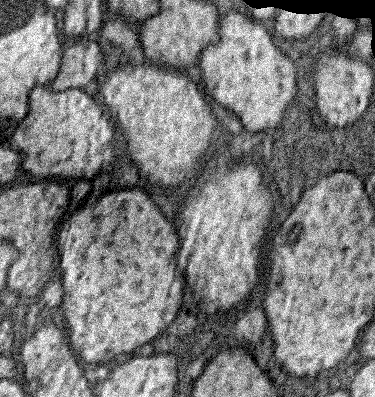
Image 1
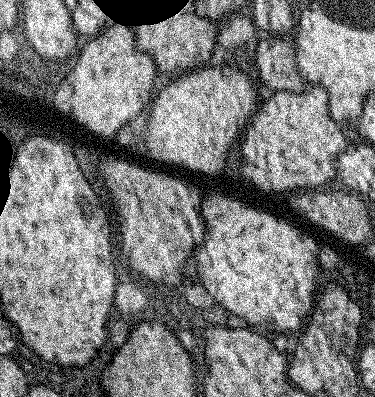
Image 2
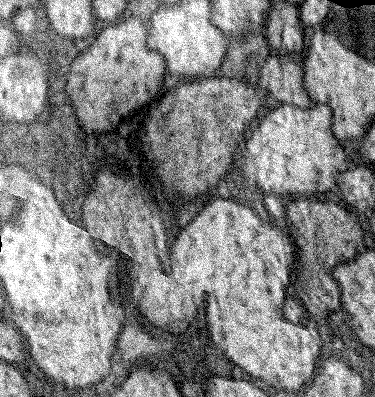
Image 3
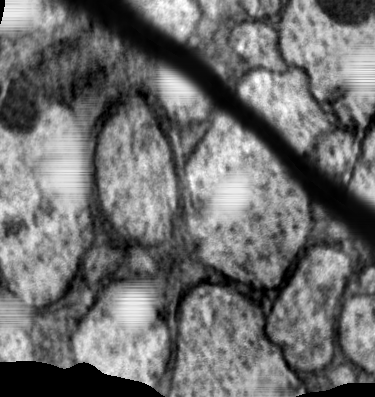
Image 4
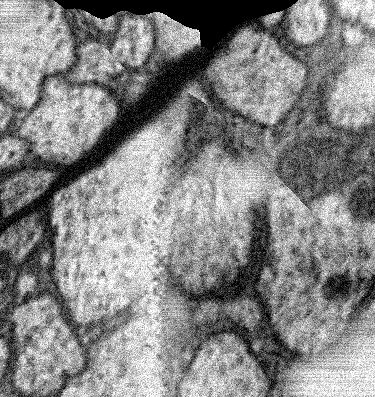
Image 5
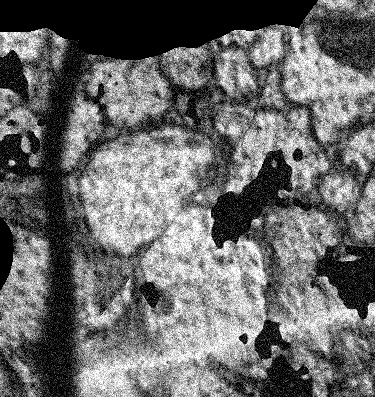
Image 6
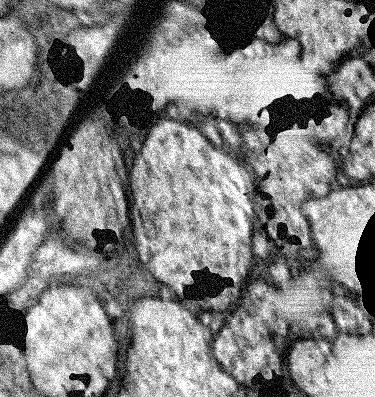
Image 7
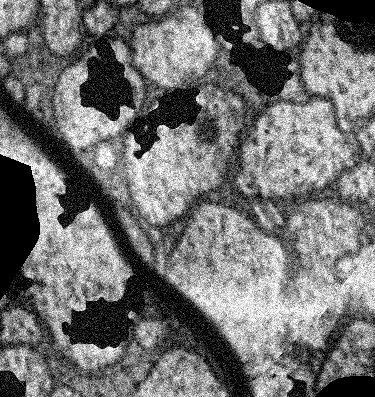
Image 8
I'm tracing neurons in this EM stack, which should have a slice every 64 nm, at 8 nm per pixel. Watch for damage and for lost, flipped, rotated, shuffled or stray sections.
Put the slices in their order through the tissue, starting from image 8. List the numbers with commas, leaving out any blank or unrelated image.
8, 4, 5, 6, 7, 3, 1, 2

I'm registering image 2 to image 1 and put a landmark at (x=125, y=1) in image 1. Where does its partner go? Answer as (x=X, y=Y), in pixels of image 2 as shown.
(x=229, y=1)

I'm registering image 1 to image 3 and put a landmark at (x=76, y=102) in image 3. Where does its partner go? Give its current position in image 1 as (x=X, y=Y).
(x=285, y=104)

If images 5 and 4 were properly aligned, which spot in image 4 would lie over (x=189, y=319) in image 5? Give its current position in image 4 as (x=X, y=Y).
(x=158, y=265)

